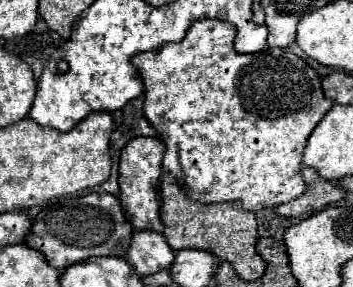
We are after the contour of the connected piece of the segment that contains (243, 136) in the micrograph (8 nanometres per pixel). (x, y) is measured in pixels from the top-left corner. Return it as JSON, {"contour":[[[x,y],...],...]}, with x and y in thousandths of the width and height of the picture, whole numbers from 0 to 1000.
{"contour":[[[586,66],[586,73],[552,73],[518,143],[507,150],[473,150],[445,171],[422,171],[405,185],[388,185],[371,199],[377,233],[394,247],[405,296],[411,296],[411,352],[405,352],[405,394],[422,422],[422,436],[439,449],[445,477],[467,505],[467,547],[462,582],[518,645],[530,679],[564,707],[626,707],[626,700],[683,700],[694,735],[739,735],[762,721],[785,721],[796,707],[841,693],[864,666],[864,638],[847,610],[853,589],[853,533],[864,519],[870,477],[892,449],[892,436],[915,415],[915,401],[943,373],[943,352],[926,345],[909,317],[909,275],[904,261],[841,192],[830,192],[819,171],[751,171],[722,192],[677,192],[660,171],[666,136],[666,94],[637,73]]]}

